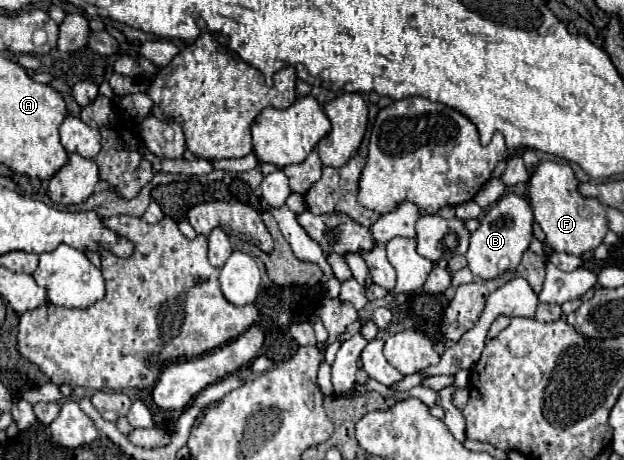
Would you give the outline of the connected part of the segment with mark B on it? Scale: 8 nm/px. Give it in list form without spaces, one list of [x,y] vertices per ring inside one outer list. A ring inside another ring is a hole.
[[[514,193],[502,195],[494,203],[494,207],[480,219],[480,227],[470,235],[470,247],[466,259],[472,275],[480,279],[494,279],[504,271],[514,271],[524,251],[530,247],[532,223],[534,223],[532,209],[524,197],[518,197]]]

